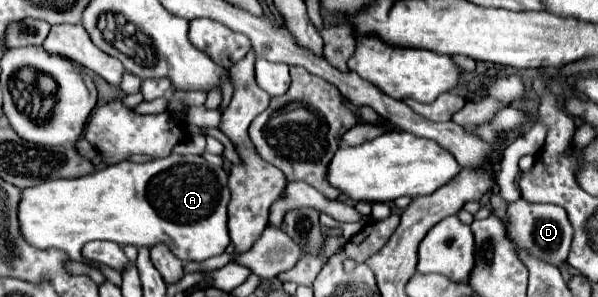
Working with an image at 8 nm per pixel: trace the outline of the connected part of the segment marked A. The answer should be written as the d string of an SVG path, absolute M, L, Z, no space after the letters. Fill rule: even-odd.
M174 153L166 159L154 159L148 163L122 161L78 179L56 179L46 181L38 187L24 189L18 207L18 219L22 223L22 235L26 235L26 241L30 241L30 245L38 249L62 249L71 260L84 264L86 262L80 257L82 245L94 239L134 247L154 247L162 243L182 261L206 261L210 257L222 255L230 245L226 227L228 203L228 173L222 167L208 163L202 155Z

